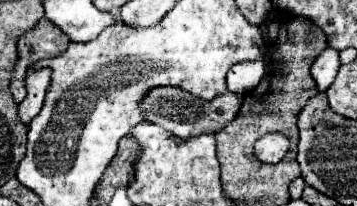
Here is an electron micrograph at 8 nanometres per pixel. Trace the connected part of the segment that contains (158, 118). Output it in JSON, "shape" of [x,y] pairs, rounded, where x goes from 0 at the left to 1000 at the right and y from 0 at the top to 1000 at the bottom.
{"shape":[[[443,422],[409,451],[392,510],[403,549],[403,587],[431,597],[465,636],[476,636],[487,665],[521,684],[538,665],[555,665],[566,646],[611,646],[622,636],[672,539],[667,510],[667,461],[661,451],[616,451],[616,471],[599,471],[599,490],[560,490],[538,451],[521,451],[515,432],[487,432],[487,422]]]}

